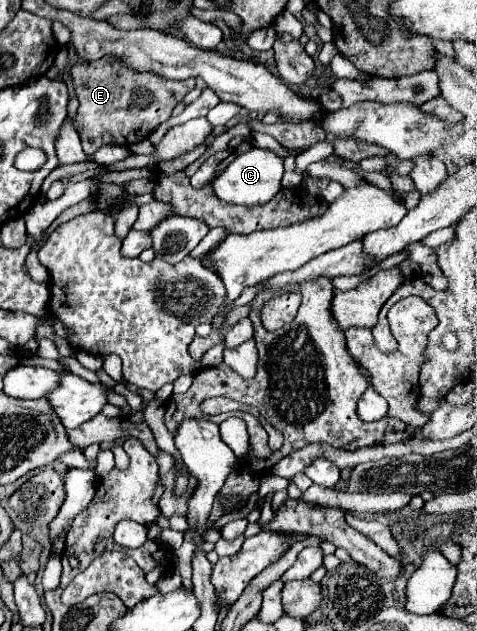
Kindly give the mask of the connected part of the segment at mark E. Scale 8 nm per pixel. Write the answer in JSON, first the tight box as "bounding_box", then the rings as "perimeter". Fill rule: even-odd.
{"bounding_box":[72,56,196,154],"perimeter":[[[106,56],[96,62],[76,64],[72,70],[72,80],[76,96],[80,100],[78,116],[74,122],[82,126],[80,138],[86,154],[94,154],[106,144],[128,146],[146,138],[156,126],[166,122],[174,106],[196,86],[194,80],[166,80],[154,74],[140,74],[112,56]]]}

